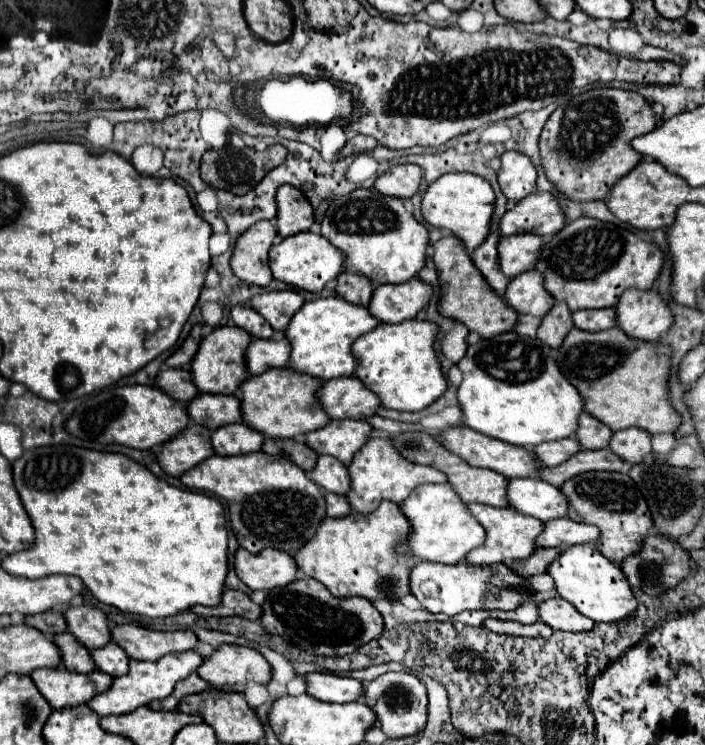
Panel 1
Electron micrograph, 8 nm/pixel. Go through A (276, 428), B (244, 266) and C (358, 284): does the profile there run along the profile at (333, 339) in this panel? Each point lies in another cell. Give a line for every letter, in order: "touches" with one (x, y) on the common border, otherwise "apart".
A: touches (305, 374)
B: apart
C: touches (350, 302)

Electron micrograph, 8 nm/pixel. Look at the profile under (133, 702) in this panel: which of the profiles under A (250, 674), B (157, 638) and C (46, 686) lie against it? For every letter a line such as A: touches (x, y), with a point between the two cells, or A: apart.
A: touches (200, 665)
B: touches (162, 656)
C: touches (102, 692)

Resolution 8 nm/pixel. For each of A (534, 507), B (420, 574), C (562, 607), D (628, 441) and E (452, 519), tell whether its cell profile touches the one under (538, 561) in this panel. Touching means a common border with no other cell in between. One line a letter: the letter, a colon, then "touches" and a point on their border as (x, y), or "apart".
A: apart
B: touches (516, 571)
C: apart
D: apart
E: apart

